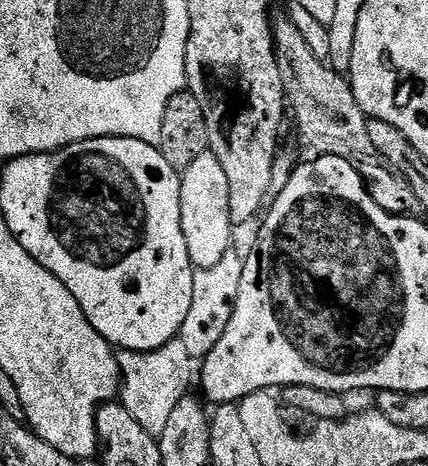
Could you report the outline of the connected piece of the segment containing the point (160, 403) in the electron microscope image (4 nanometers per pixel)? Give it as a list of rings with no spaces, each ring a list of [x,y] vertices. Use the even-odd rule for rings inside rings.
[[[179,338],[172,340],[161,349],[154,352],[140,353],[128,350],[117,352],[118,365],[122,380],[122,404],[138,423],[142,423],[142,431],[159,439],[162,431],[166,431],[166,423],[174,412],[174,407],[189,396],[188,384],[193,384],[194,360],[187,352],[184,343]]]

